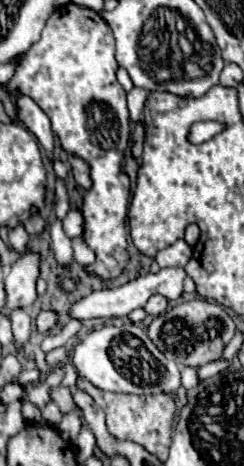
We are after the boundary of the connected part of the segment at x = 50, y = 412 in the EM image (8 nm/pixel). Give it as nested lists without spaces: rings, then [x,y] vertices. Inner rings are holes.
[[[48,403],[46,407],[42,407],[42,421],[50,427],[56,427],[62,421],[62,413],[56,407],[56,403]]]

